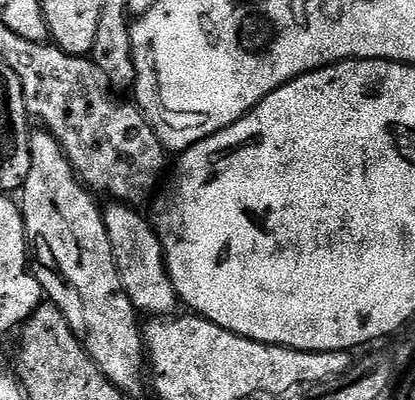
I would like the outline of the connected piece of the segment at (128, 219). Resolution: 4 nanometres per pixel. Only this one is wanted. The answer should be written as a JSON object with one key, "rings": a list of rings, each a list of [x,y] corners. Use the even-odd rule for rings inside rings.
{"rings":[[[111,202],[102,212],[102,220],[108,229],[108,241],[112,241],[112,253],[116,269],[135,311],[146,317],[170,317],[179,310],[180,300],[174,291],[166,268],[166,255],[153,222],[141,215],[133,206]]]}

